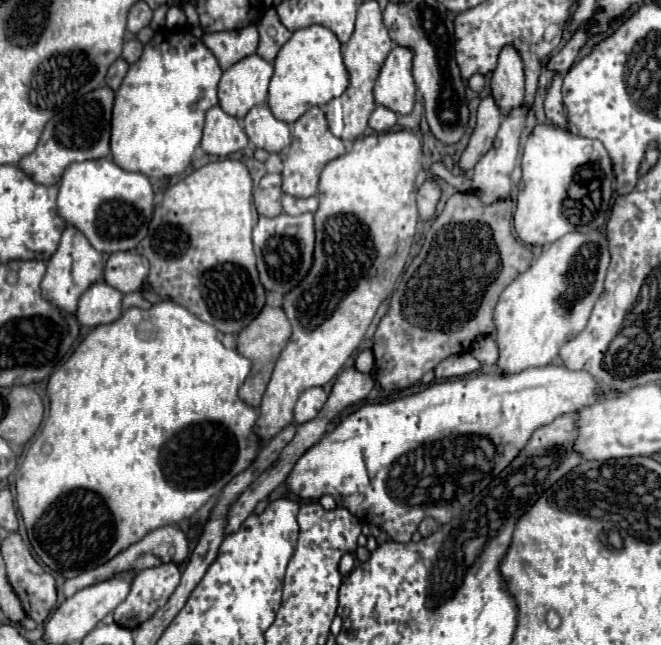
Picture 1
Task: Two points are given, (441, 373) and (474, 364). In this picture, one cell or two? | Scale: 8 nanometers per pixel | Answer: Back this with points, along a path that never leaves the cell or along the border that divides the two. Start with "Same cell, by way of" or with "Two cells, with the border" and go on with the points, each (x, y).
Same cell, by way of (458, 369)

